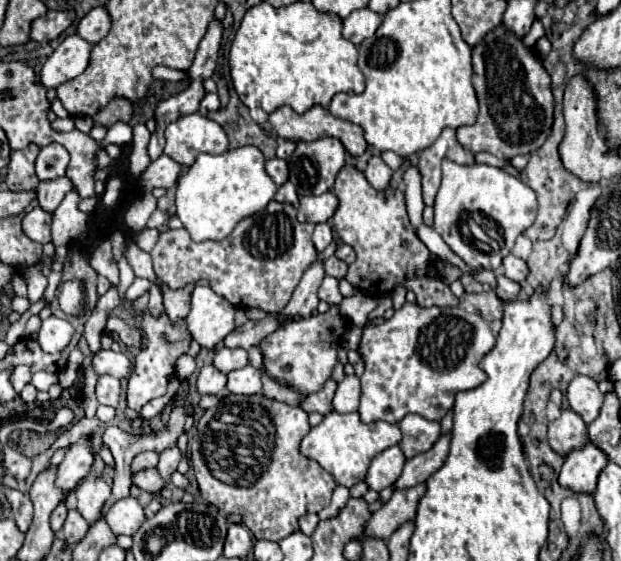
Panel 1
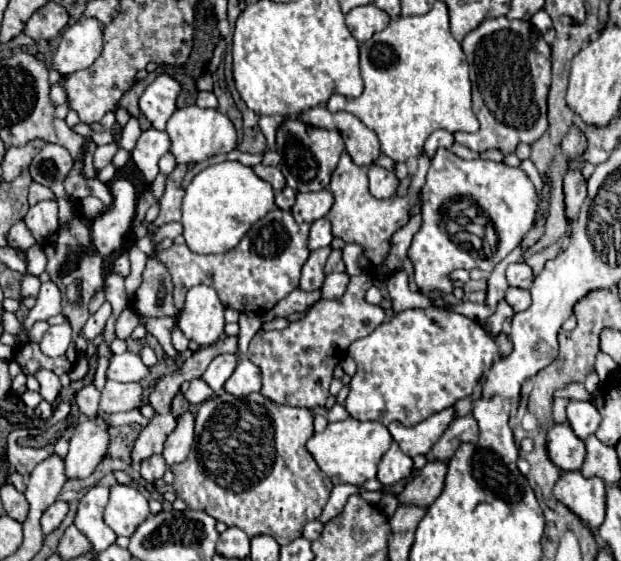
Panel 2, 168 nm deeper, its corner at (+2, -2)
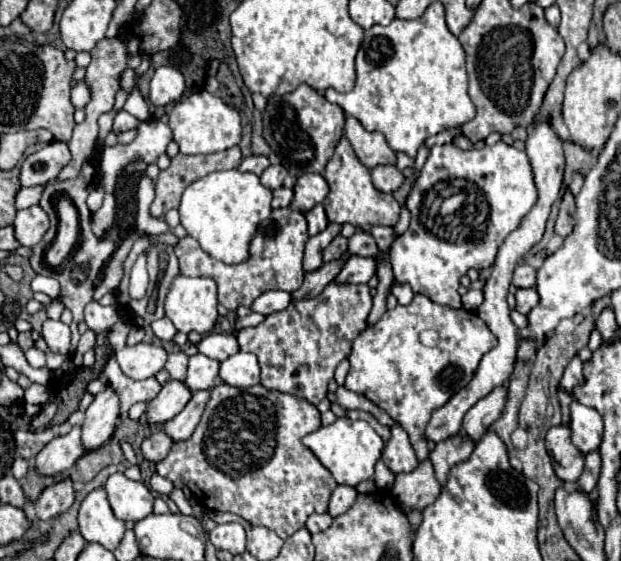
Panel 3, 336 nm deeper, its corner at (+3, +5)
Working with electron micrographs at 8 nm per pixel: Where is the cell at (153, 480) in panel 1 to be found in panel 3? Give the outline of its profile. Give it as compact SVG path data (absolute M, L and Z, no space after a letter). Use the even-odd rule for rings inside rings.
M154 431L152 435L148 435L146 439L144 439L144 443L142 443L142 453L144 453L144 457L148 459L148 461L154 461L154 463L158 463L158 461L162 461L168 453L170 453L170 449L172 449L172 439L166 435L166 431Z

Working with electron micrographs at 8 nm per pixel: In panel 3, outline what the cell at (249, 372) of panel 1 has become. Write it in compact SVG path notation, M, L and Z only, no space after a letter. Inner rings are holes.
M238 351L220 363L218 377L232 387L252 387L260 383L260 365L252 353Z

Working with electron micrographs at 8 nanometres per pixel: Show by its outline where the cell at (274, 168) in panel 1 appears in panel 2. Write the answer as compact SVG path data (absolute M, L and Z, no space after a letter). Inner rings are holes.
M257 164L257 166L253 166L253 170L255 170L255 174L257 174L261 180L269 182L275 192L285 188L285 178L283 178L279 166L263 166L263 164Z

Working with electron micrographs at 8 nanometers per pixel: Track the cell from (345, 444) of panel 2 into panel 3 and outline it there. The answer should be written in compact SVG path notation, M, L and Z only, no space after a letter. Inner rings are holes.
M348 417L336 419L332 425L320 427L318 431L306 435L302 443L318 457L318 461L332 473L338 485L356 487L358 483L372 479L374 465L382 455L382 439L366 421L352 421Z

